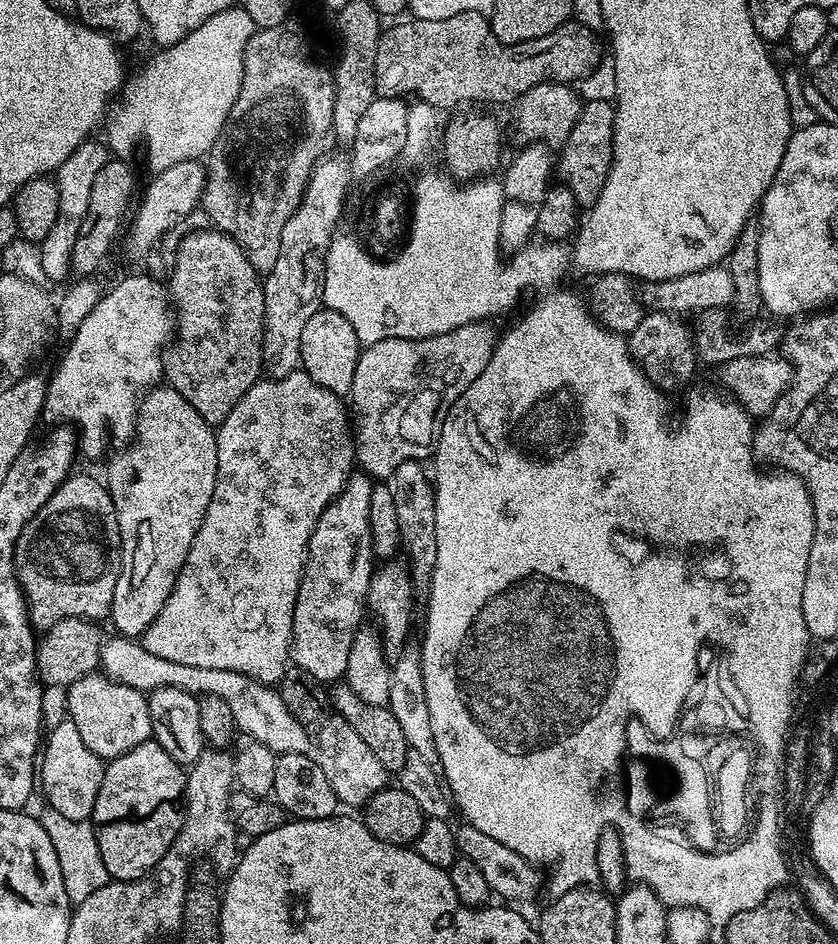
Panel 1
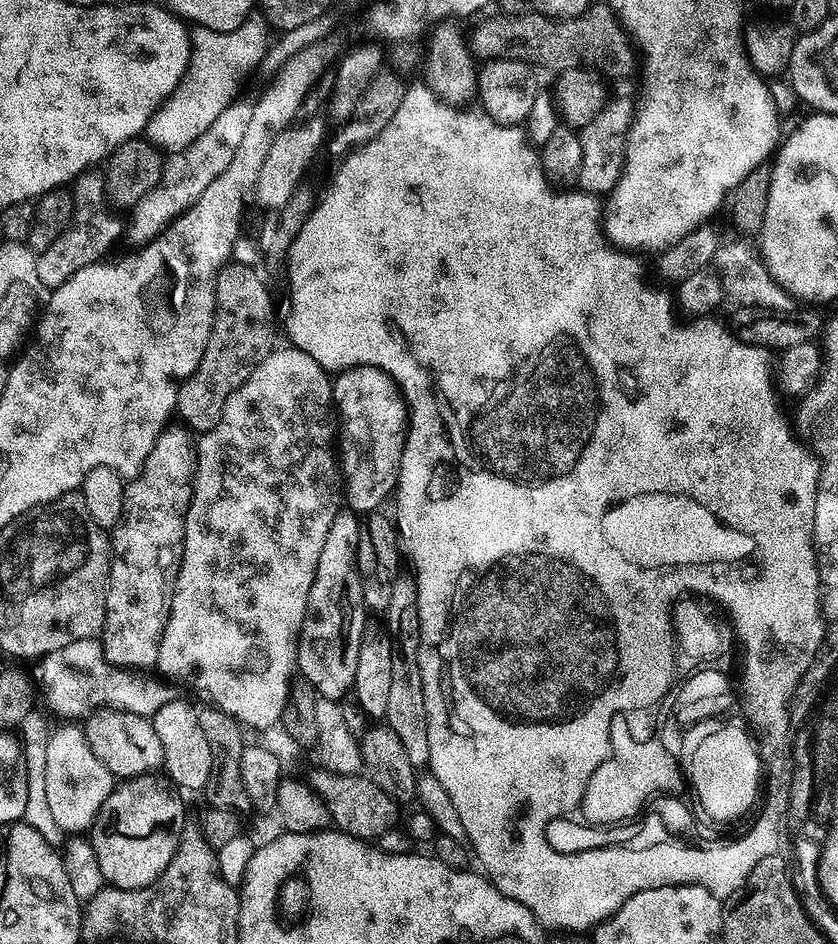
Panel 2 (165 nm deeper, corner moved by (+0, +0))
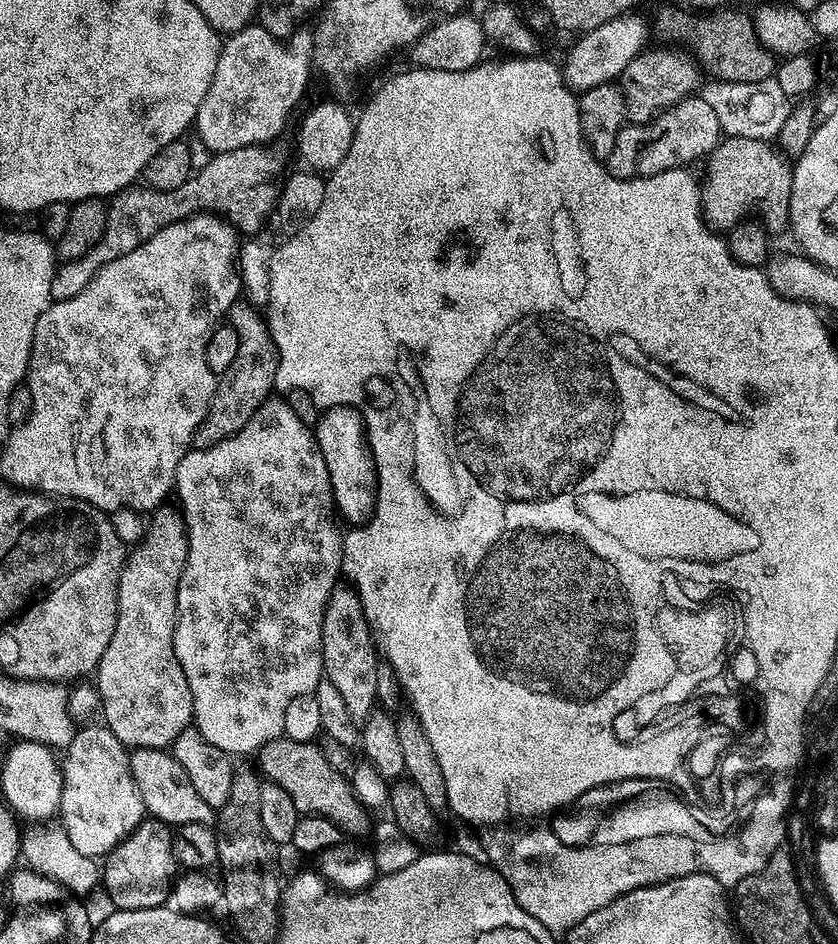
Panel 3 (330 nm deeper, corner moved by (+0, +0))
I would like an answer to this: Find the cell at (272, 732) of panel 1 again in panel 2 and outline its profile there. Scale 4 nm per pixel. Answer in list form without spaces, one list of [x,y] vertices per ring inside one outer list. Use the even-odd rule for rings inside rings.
[[[96,638],[70,642],[70,646],[62,646],[62,650],[54,650],[43,657],[36,666],[36,676],[44,691],[44,704],[64,722],[80,722],[101,710],[133,712],[151,718],[174,698],[167,683],[142,680],[138,677],[141,675],[108,663],[104,659],[103,643]]]

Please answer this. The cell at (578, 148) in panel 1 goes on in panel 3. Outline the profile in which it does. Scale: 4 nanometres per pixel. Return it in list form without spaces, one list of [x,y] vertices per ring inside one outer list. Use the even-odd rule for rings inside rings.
[[[689,98],[661,112],[647,124],[628,124],[621,128],[616,134],[614,148],[610,150],[606,167],[610,175],[617,176],[619,180],[632,180],[635,176],[653,176],[671,168],[692,166],[688,164],[694,163],[695,160],[703,161],[720,145],[721,139],[722,133],[714,111],[710,110],[710,107],[699,98]]]

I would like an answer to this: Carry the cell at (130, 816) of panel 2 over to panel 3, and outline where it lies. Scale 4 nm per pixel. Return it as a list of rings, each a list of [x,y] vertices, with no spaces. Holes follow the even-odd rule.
[[[145,818],[125,840],[121,840],[117,848],[112,849],[107,856],[103,857],[102,886],[110,894],[117,910],[159,908],[167,905],[169,892],[172,889],[177,872],[173,829],[169,825],[163,824],[161,820]]]

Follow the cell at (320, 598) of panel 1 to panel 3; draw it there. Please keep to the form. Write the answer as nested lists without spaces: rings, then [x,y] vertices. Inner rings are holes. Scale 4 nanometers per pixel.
[[[337,586],[324,607],[322,622],[323,675],[342,693],[342,699],[357,722],[363,722],[377,707],[378,648],[360,596],[351,586]]]

